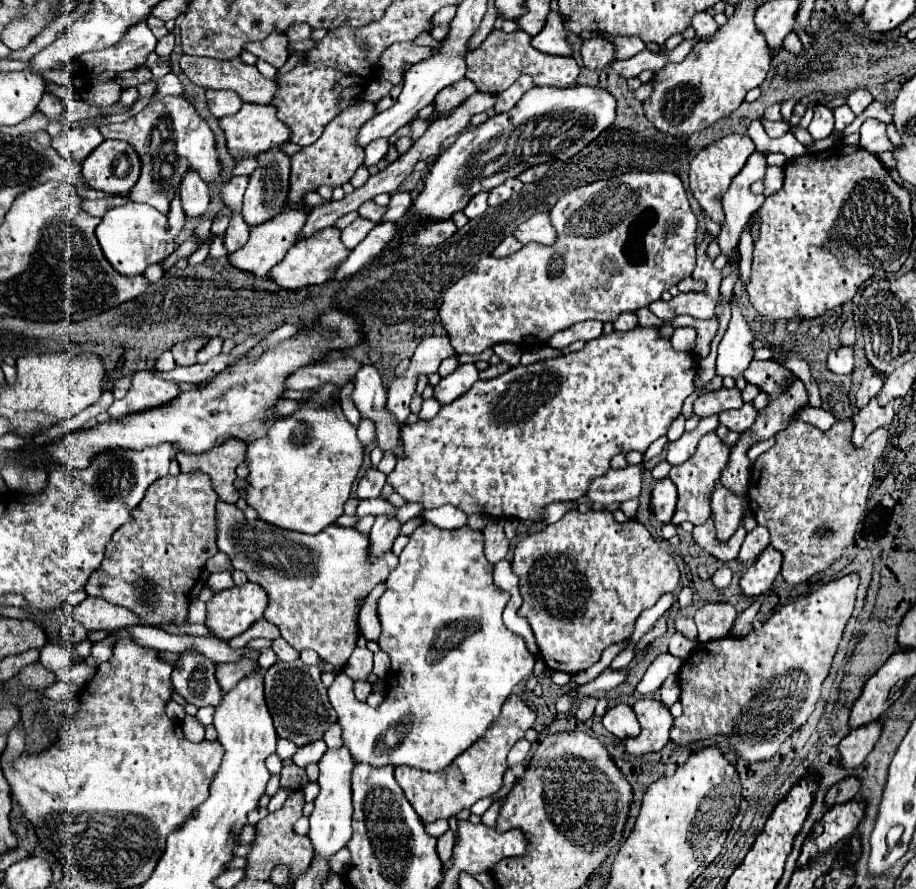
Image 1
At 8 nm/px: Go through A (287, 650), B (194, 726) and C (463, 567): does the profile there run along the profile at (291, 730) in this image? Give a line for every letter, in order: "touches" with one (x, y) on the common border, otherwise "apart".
A: touches (288, 661)
B: apart
C: touches (332, 705)

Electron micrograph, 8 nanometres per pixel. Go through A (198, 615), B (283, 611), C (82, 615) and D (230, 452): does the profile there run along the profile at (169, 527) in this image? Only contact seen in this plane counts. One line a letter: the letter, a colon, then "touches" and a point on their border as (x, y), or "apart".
A: touches (188, 611)
B: touches (215, 525)
C: touches (116, 605)
D: touches (209, 479)

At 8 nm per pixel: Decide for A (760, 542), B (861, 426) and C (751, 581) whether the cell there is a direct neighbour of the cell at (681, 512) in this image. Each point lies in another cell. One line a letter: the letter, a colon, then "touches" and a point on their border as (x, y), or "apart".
A: apart
B: apart
C: apart

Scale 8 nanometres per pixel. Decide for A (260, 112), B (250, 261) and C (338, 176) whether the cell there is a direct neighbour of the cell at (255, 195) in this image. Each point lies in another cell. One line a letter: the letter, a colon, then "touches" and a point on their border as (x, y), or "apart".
A: touches (268, 150)
B: touches (270, 218)
C: touches (289, 181)

